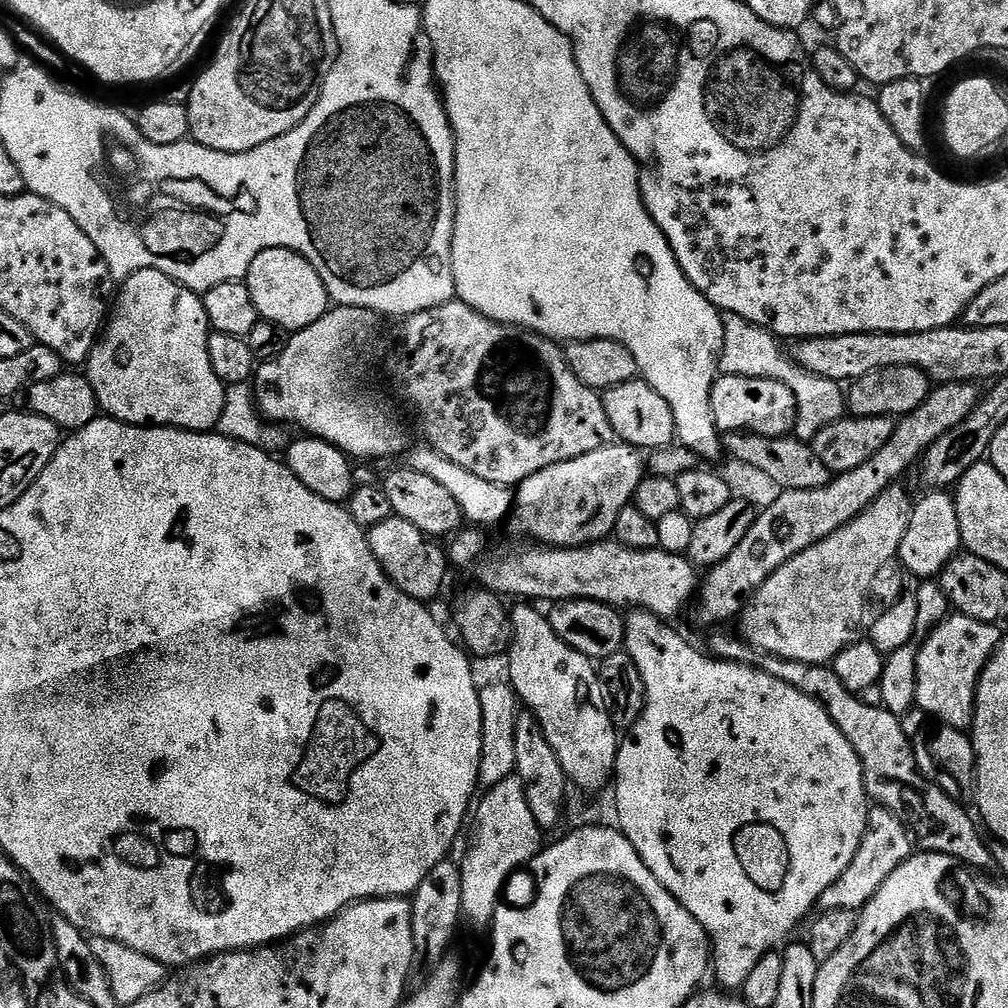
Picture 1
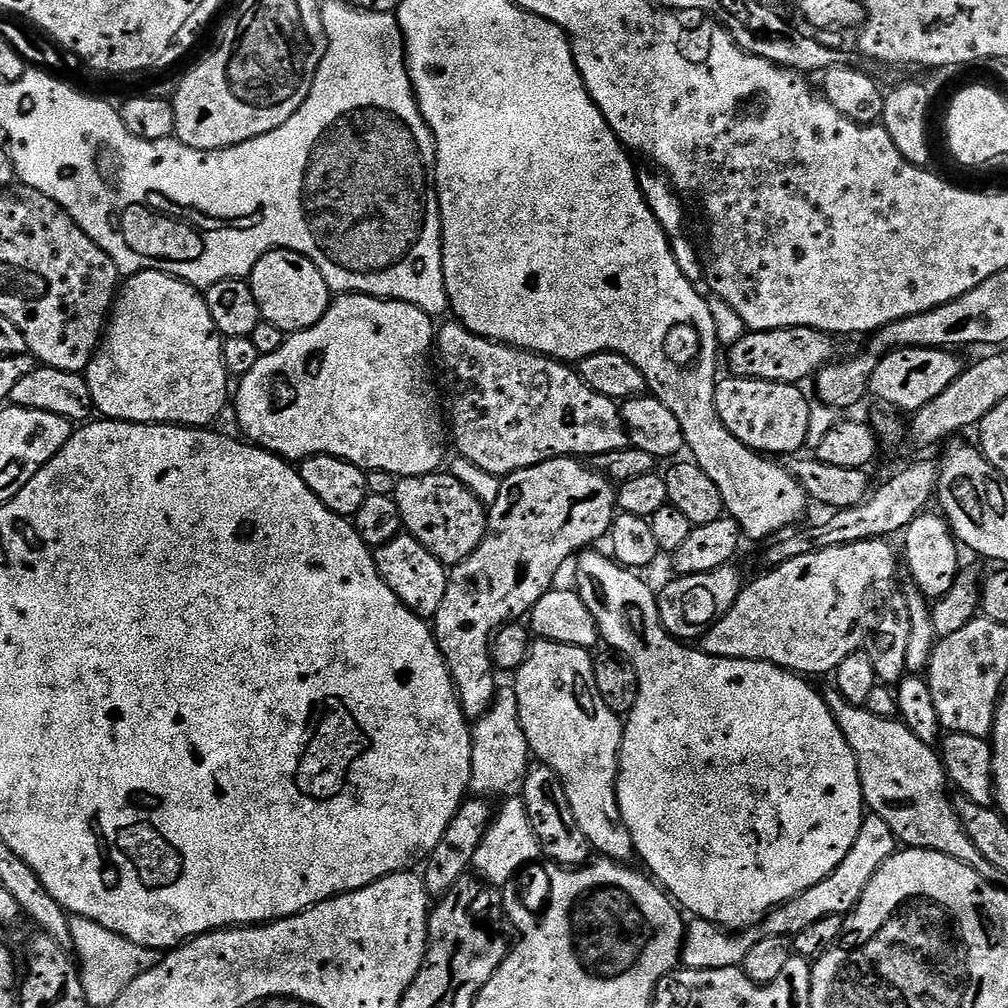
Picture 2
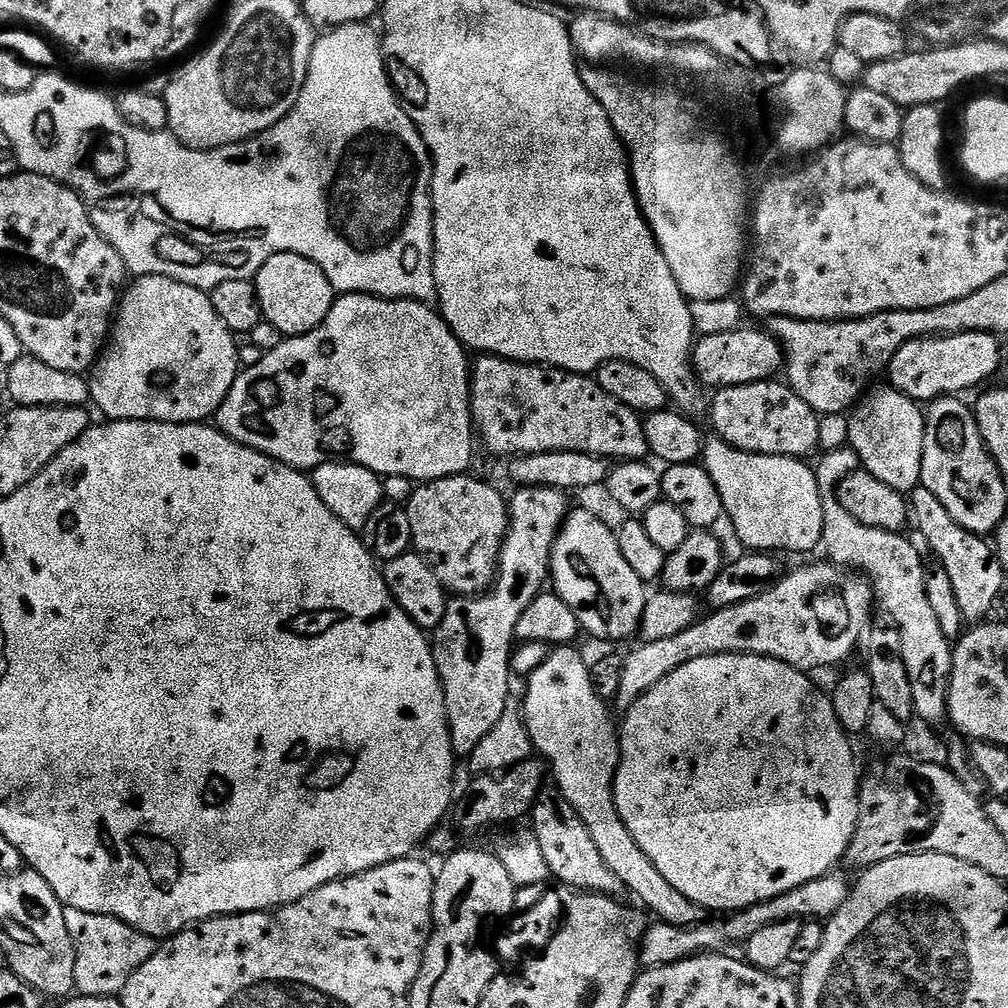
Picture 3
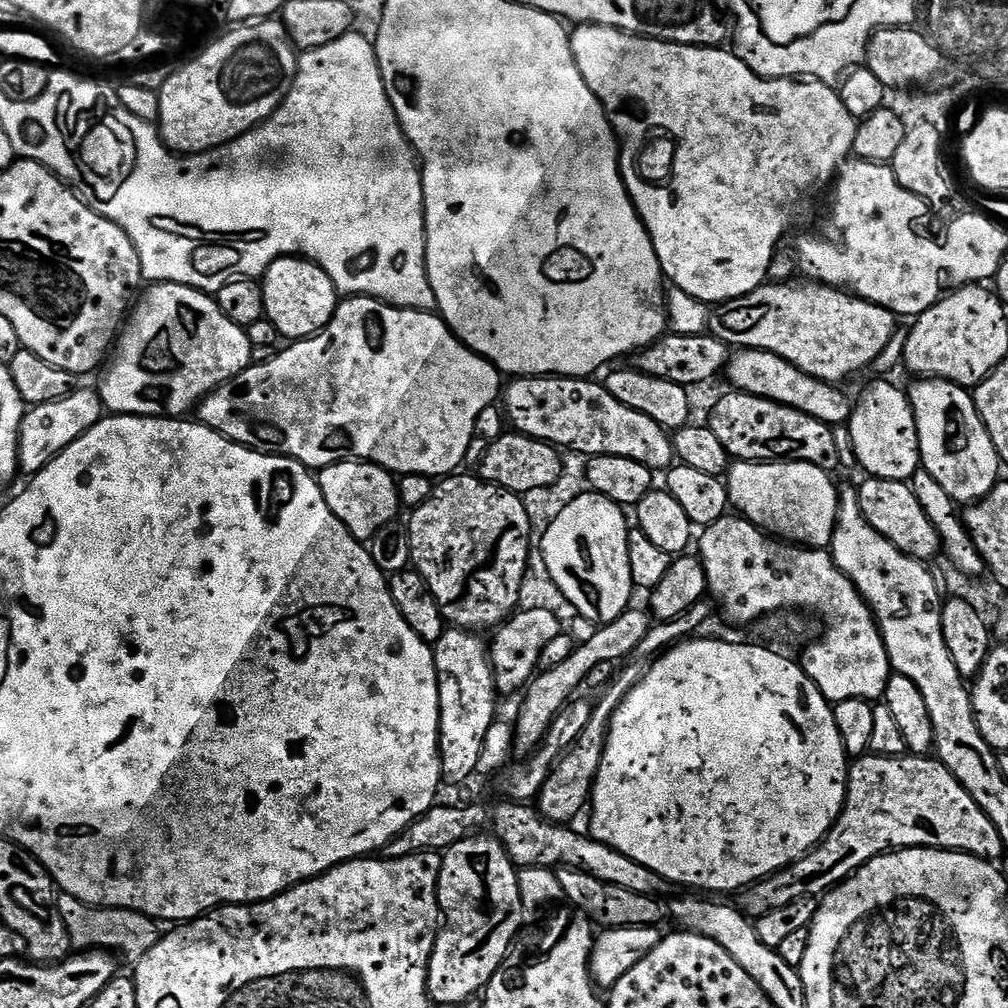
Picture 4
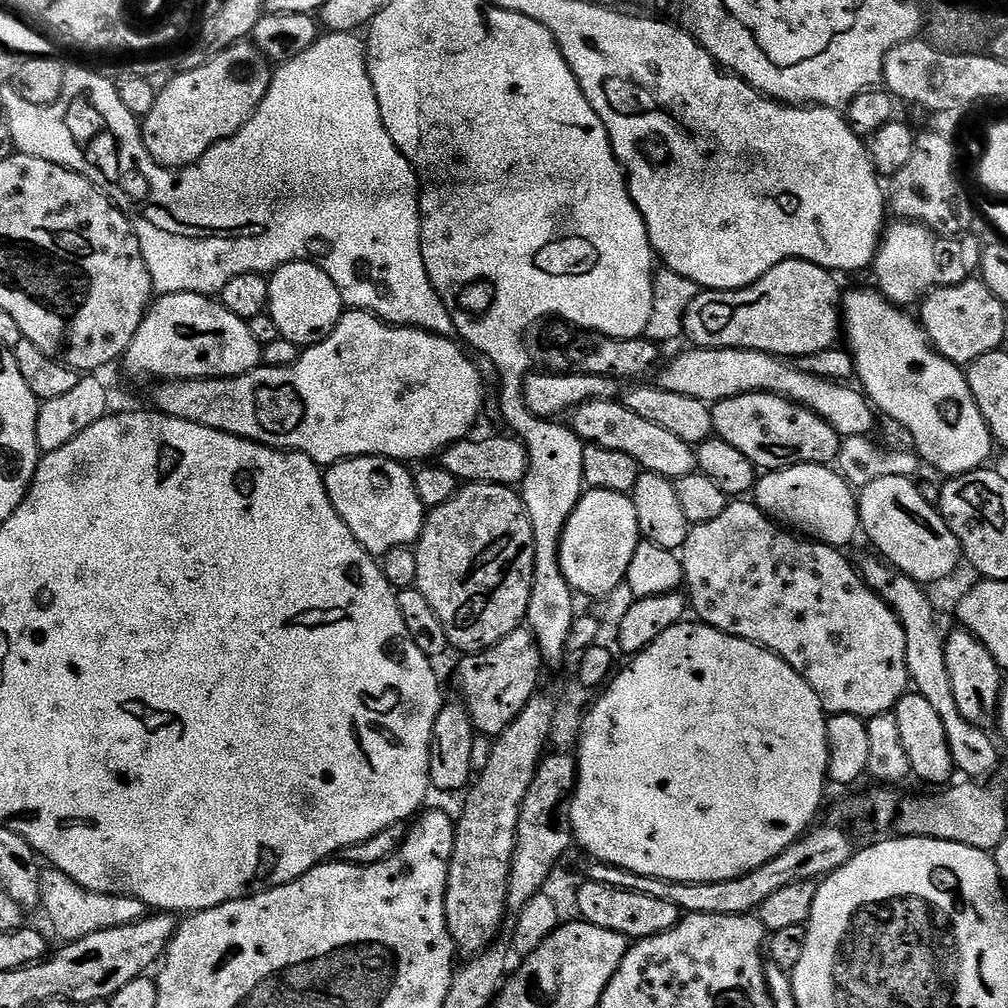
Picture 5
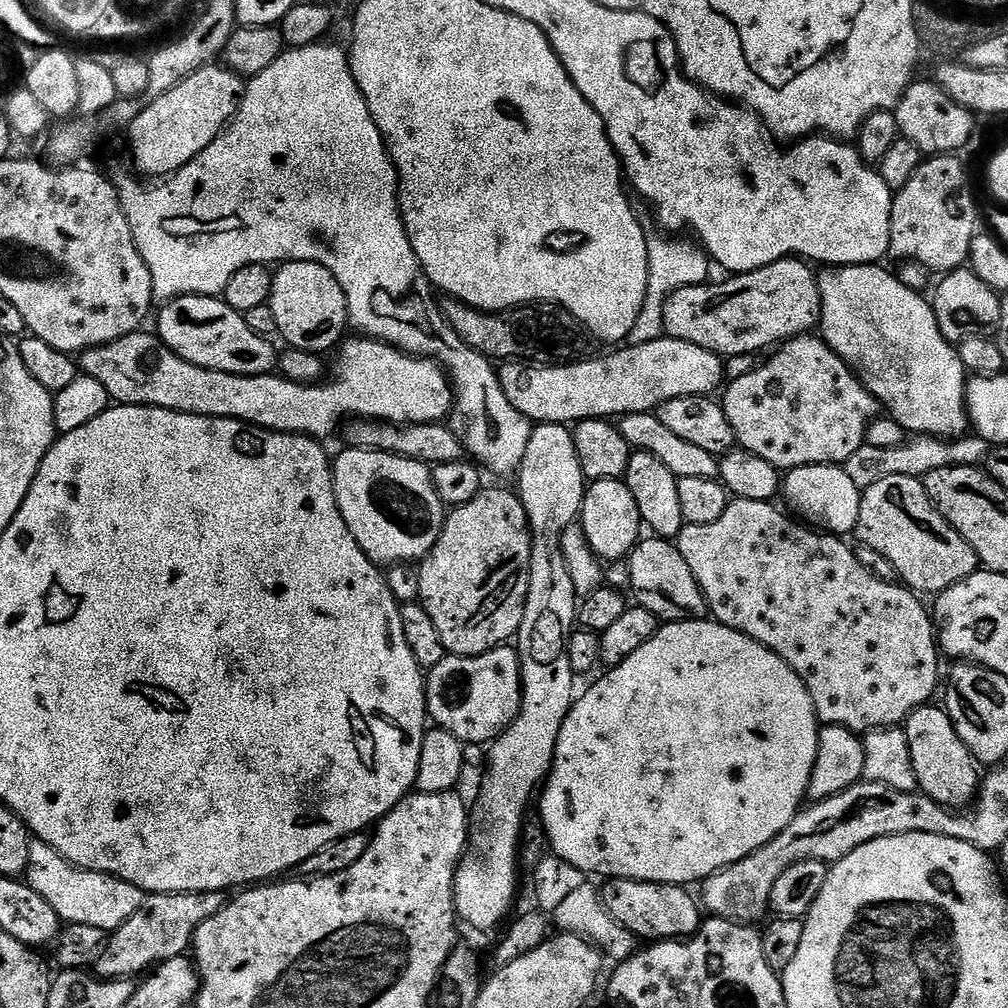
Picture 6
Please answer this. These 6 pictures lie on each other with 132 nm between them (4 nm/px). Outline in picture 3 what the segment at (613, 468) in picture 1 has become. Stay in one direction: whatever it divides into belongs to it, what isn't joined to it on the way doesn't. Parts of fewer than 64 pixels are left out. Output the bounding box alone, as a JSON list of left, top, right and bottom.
[430,486,570,758]

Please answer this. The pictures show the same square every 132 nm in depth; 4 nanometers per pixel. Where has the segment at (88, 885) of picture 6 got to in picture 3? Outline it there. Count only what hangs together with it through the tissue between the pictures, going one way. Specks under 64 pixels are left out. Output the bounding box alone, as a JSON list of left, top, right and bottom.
[64,909,158,996]

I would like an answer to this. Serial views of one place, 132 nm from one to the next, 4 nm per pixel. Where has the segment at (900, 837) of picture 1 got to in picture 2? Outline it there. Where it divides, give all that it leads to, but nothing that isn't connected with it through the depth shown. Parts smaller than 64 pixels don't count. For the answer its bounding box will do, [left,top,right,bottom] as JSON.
[680,814,898,970]

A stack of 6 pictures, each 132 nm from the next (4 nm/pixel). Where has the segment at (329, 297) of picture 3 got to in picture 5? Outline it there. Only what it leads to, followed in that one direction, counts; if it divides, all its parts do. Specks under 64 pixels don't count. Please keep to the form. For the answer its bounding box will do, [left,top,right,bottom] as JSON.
[267,260,346,350]

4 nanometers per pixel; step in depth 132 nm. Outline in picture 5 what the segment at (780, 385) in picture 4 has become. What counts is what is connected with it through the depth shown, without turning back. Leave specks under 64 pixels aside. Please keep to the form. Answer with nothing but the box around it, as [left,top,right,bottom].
[659,347,878,438]

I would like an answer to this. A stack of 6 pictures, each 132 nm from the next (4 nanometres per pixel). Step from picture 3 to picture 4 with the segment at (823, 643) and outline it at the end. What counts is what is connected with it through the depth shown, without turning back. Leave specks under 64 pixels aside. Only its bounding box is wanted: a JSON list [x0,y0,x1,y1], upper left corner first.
[538,662,642,826]

